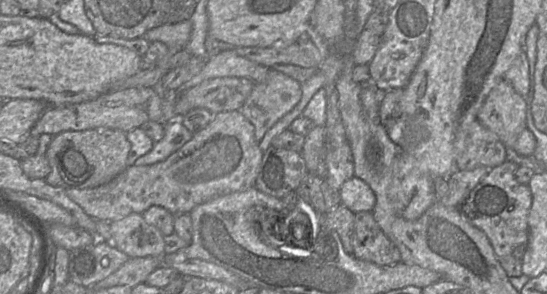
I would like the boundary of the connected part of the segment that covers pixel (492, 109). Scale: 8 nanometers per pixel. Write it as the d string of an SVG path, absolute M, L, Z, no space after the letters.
M504 79L488 95L478 120L495 133L514 155L514 145L527 128L526 99Z

